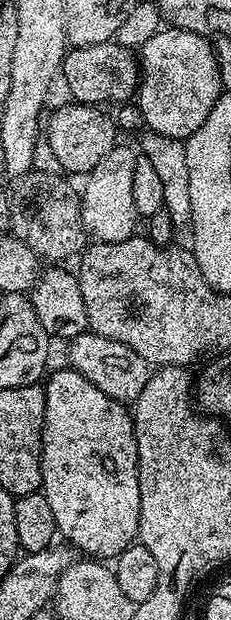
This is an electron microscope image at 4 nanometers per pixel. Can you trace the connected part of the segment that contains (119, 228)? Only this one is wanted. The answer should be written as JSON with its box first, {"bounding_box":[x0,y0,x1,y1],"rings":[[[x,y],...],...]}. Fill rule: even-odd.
{"bounding_box":[81,142,137,244],"rings":[[[123,142],[116,143],[113,150],[109,150],[109,154],[105,154],[105,158],[101,158],[101,162],[97,162],[97,166],[93,166],[91,172],[86,173],[84,184],[81,184],[81,214],[83,215],[83,227],[88,237],[94,238],[101,244],[119,244],[123,240],[136,235],[135,220],[137,221],[137,213],[133,206],[133,170],[135,169],[135,161],[137,152],[131,148],[126,148]]]}

